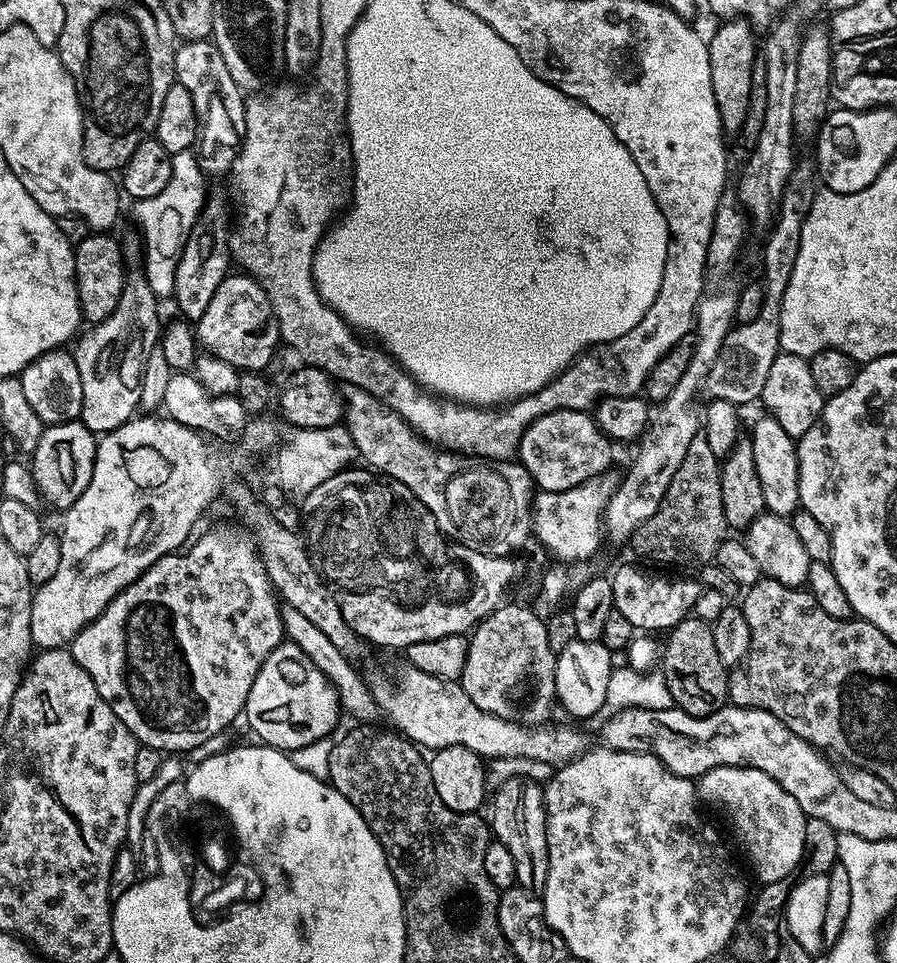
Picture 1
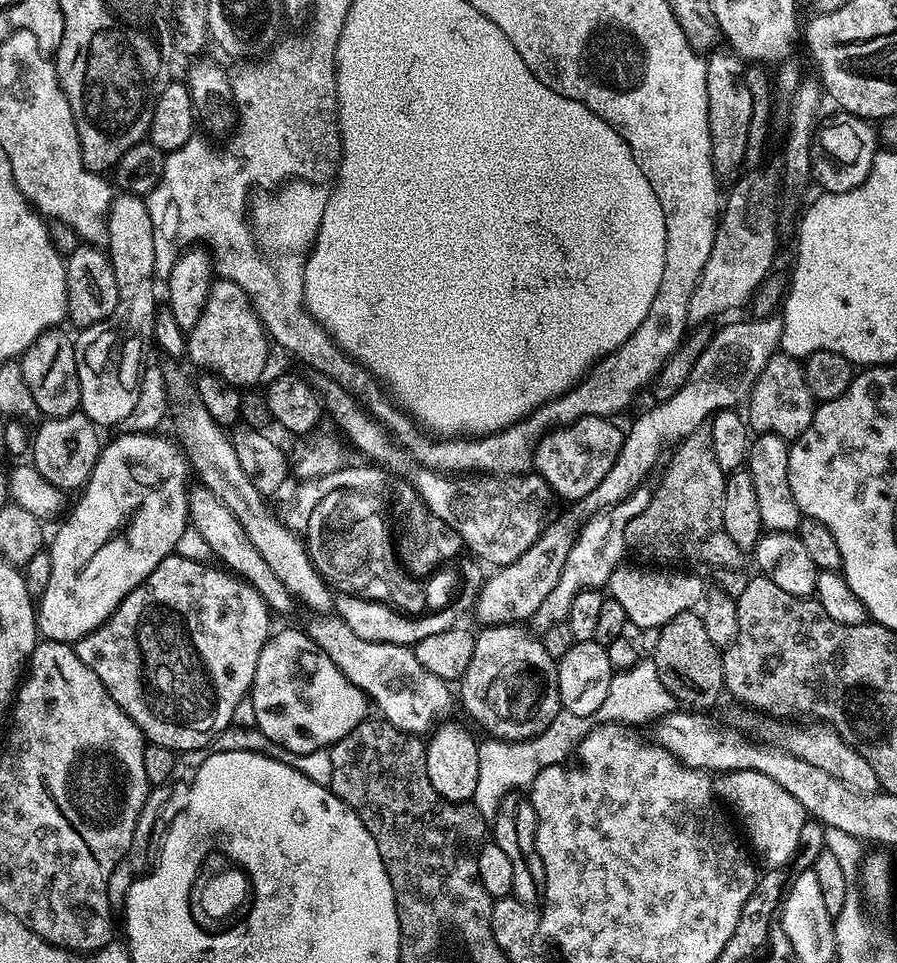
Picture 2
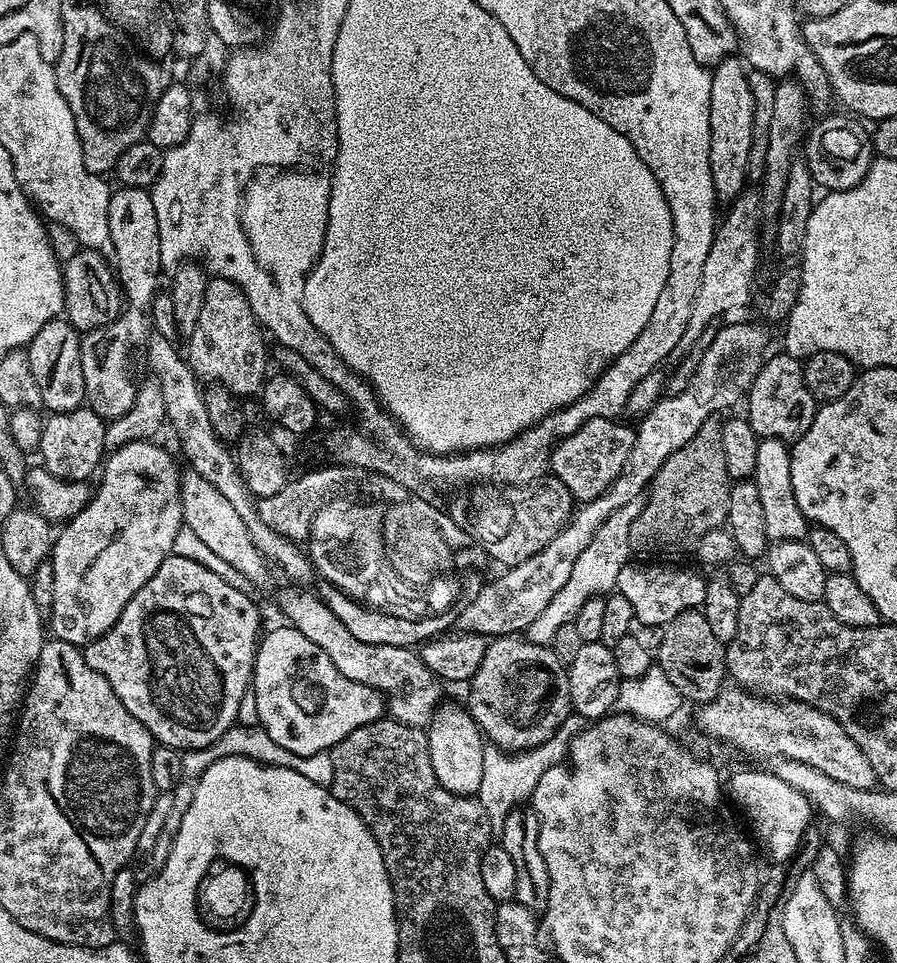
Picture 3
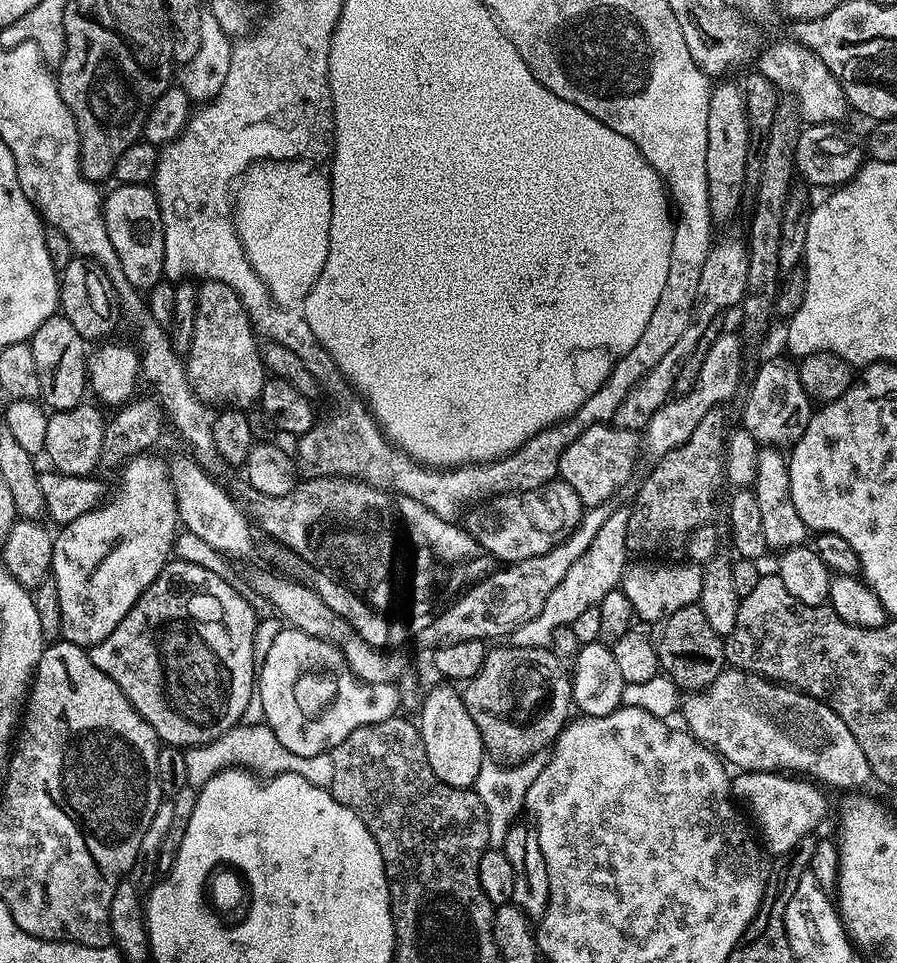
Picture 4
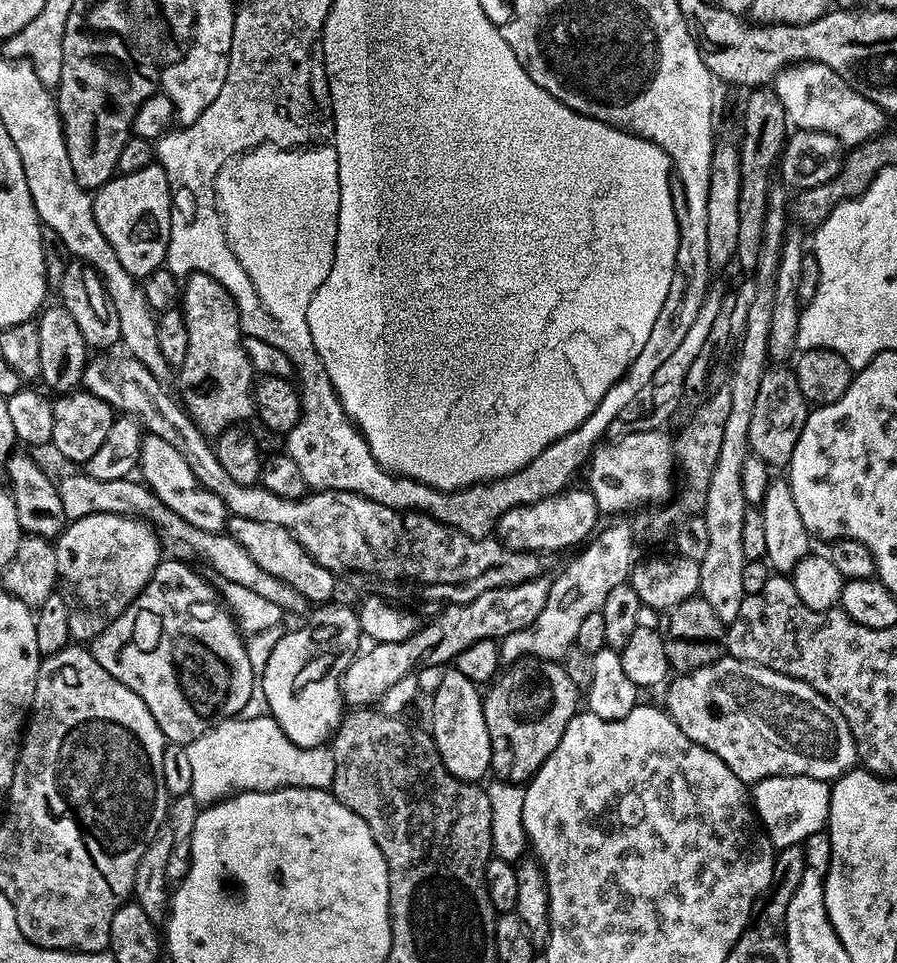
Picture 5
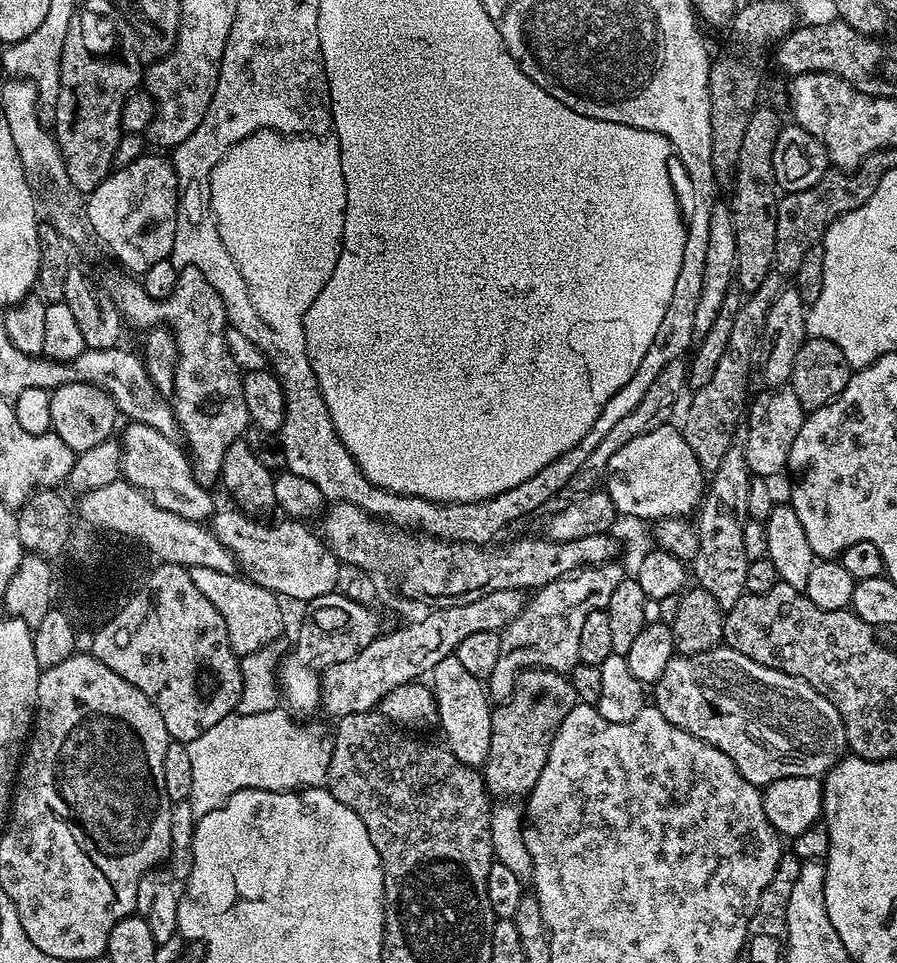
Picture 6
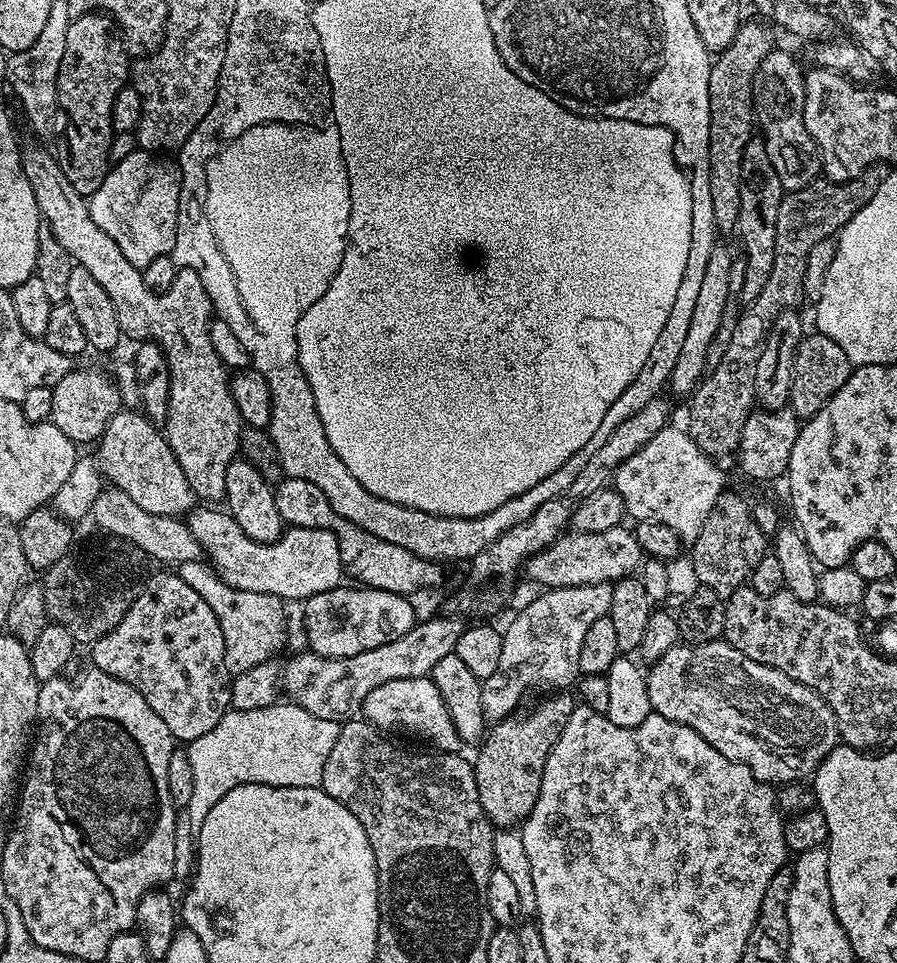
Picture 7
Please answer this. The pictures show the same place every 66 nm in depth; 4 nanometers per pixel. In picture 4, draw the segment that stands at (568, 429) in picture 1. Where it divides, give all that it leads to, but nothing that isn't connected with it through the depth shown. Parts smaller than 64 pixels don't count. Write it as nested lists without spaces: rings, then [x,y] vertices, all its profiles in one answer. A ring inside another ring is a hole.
[[[607,423],[590,426],[560,456],[559,479],[578,494],[585,509],[611,501],[612,495],[632,476],[632,464],[623,452],[624,444],[632,448],[637,433],[627,428],[613,428]]]

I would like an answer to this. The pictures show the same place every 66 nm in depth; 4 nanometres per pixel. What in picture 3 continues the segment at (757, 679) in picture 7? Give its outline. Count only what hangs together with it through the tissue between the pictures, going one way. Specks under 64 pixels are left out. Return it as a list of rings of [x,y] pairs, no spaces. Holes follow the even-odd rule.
[[[724,686],[715,698],[699,705],[696,720],[708,736],[745,752],[748,756],[776,756],[802,762],[820,770],[834,782],[842,782],[851,788],[877,787],[874,766],[866,759],[866,754],[858,750],[858,745],[846,730],[830,714],[826,714],[813,704],[795,698],[767,700],[764,696],[751,696],[751,691],[740,686]]]

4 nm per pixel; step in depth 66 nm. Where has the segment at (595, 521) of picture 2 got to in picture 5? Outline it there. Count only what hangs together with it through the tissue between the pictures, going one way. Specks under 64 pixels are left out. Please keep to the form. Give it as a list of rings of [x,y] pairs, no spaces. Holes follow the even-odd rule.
[[[627,523],[612,524],[605,532],[597,531],[591,543],[580,550],[585,552],[577,551],[572,565],[560,577],[552,580],[546,604],[538,618],[534,618],[530,626],[511,632],[499,641],[501,661],[505,665],[510,665],[515,660],[521,660],[523,656],[563,661],[564,655],[576,643],[578,626],[582,626],[582,618],[587,618],[592,612],[598,612],[606,602],[610,590],[629,579],[634,565],[632,544],[634,545],[634,537]]]

